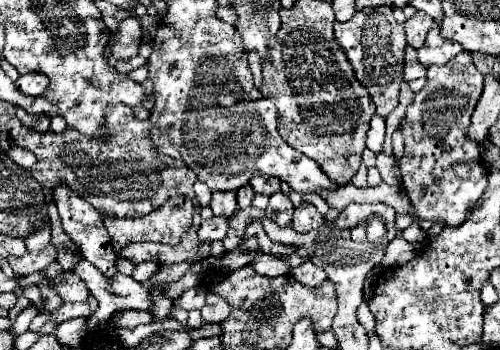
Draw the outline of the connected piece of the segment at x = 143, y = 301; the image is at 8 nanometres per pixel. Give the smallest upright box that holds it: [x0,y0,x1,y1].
[74,260,152,330]

